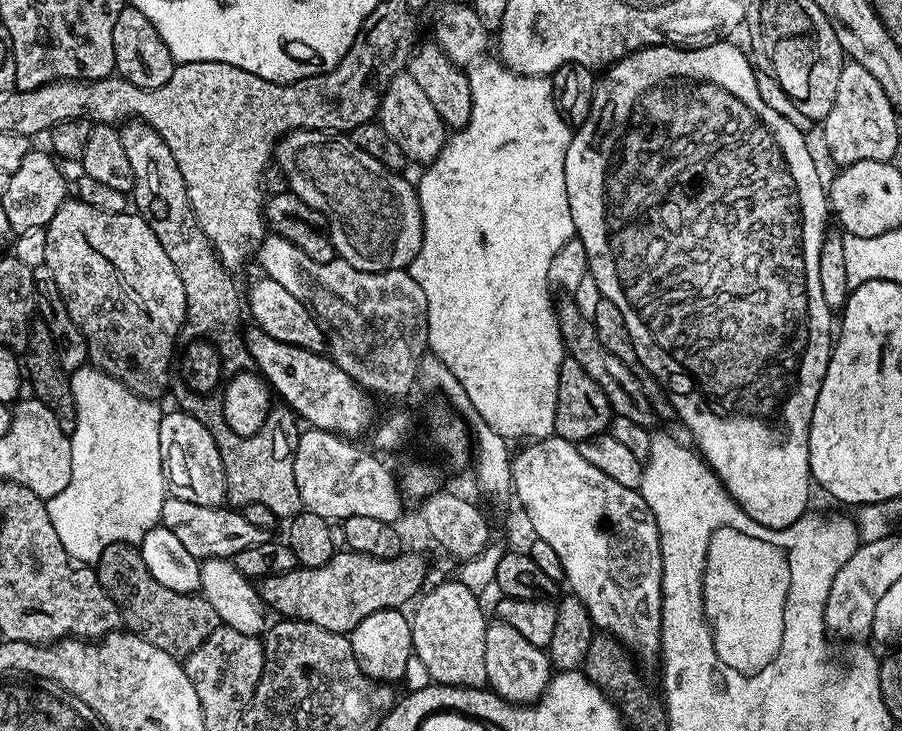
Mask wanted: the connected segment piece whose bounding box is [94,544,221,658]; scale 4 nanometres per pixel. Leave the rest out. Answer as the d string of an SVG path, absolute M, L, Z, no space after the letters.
M130 544L106 546L94 567L102 590L106 590L114 606L118 606L123 627L136 636L146 638L146 642L154 642L154 646L158 646L158 650L166 650L166 654L186 658L198 650L206 638L210 638L214 629L221 627L214 606L210 606L202 594L178 594L178 590L170 590L162 586L162 582L157 582L154 574L146 570L139 547Z

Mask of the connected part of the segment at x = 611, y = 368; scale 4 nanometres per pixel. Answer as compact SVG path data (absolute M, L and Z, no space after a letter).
M564 298L561 304L559 301L558 317L567 355L574 362L578 362L578 366L582 366L582 370L586 370L586 374L590 374L590 378L598 382L598 386L602 386L606 398L612 403L613 413L622 418L630 418L630 422L638 422L638 426L651 429L652 423L657 423L658 417L646 398L646 390L642 390L638 378L634 378L632 371L614 354L610 354L606 346L602 346L596 327L589 317L582 314L582 310L578 310L575 299Z

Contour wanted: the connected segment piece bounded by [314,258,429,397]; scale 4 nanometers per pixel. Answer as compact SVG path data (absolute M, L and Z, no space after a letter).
M337 258L314 272L334 292L356 302L356 310L370 328L372 356L360 370L364 376L358 374L362 382L366 382L366 390L380 397L404 396L411 388L415 389L420 360L429 351L428 303L422 286L414 282L411 271L363 272Z

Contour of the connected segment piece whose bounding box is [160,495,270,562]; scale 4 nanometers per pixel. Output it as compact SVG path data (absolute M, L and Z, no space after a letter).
M169 495L162 502L160 524L170 534L176 535L194 554L197 560L226 560L238 554L238 550L247 550L250 546L258 546L270 539L269 529L253 526L246 522L243 511L232 506L198 506L198 502L186 502L182 498Z

